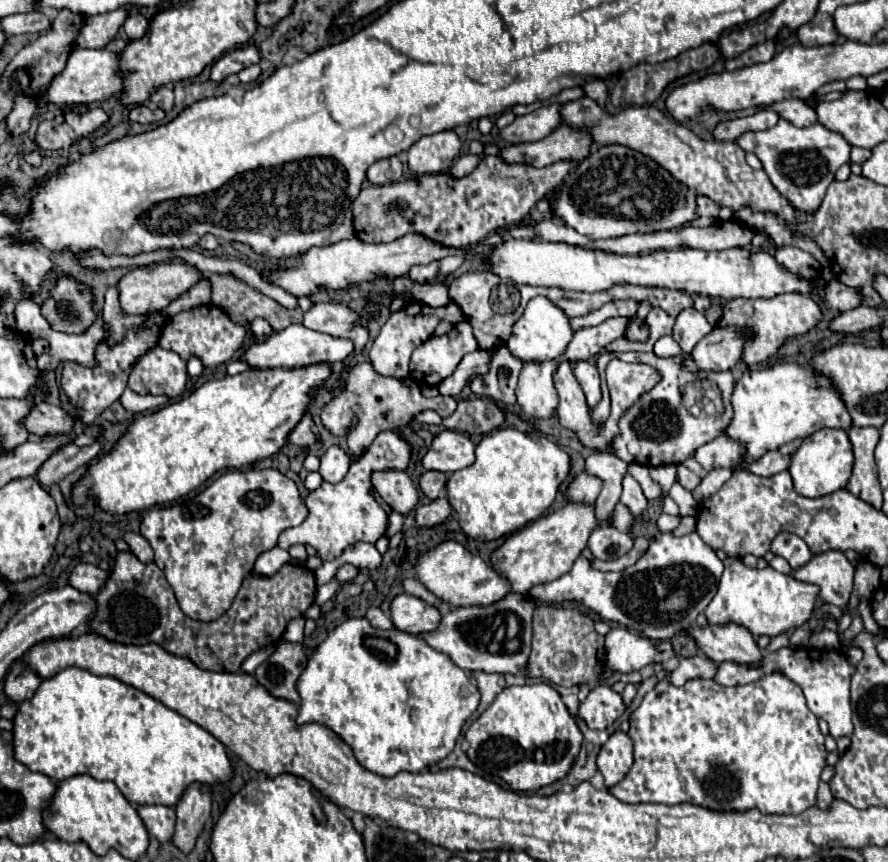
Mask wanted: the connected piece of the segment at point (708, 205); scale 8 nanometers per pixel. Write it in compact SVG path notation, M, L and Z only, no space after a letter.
M697 196L697 212L699 212L699 220L687 226L711 226L719 220L719 206L707 200L707 196Z

